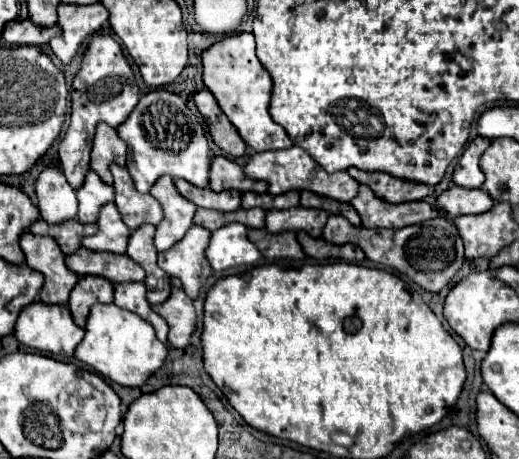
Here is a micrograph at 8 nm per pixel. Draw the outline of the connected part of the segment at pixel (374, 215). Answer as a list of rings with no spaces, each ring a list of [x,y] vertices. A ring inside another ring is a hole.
[[[359,186],[359,194],[351,200],[351,204],[359,212],[365,228],[403,228],[435,218],[429,202],[387,204],[385,200],[373,196],[367,186]]]

